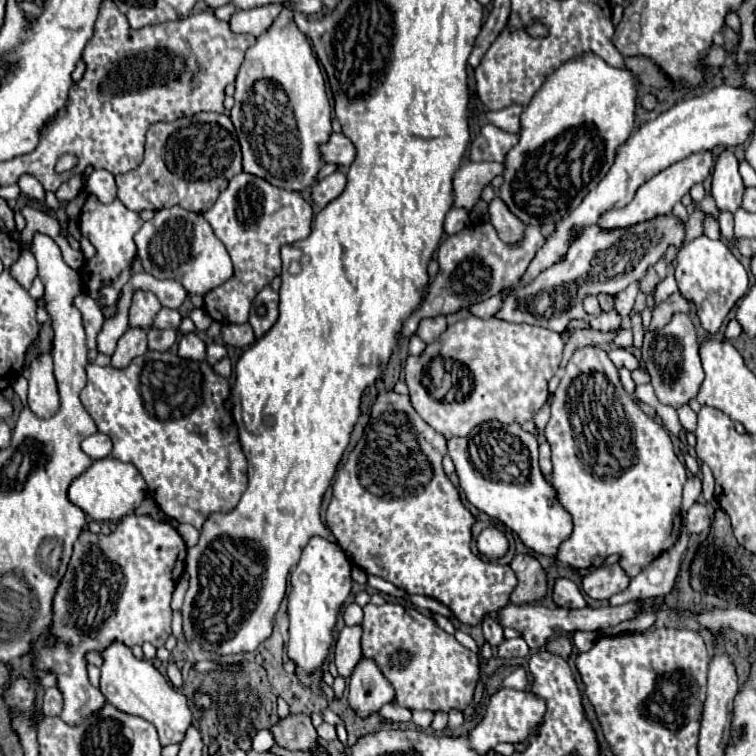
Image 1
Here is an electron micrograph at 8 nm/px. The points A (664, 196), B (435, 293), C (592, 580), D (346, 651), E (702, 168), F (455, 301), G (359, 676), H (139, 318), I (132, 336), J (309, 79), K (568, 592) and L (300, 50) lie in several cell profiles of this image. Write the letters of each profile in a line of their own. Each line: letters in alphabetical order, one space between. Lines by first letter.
A E
B F
C
D
G
H
I
J L
K

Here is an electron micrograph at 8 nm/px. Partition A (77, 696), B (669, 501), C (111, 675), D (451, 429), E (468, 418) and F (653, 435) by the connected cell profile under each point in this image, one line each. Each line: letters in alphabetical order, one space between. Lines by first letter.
A
B F
C
D E

